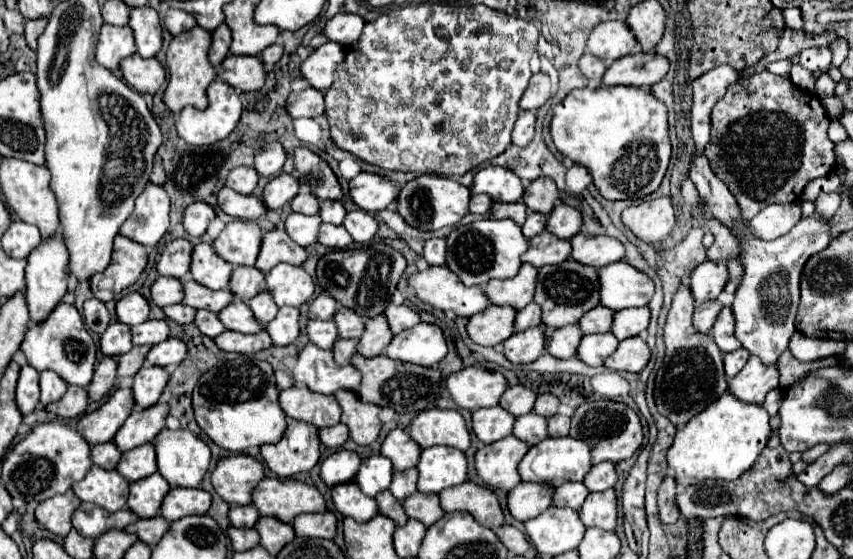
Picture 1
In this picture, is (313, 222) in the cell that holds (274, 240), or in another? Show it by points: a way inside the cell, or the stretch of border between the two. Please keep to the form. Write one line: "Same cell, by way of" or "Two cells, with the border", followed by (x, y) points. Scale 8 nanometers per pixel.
Two cells, with the border (285, 229), (287, 230), (287, 233), (293, 238), (293, 241), (295, 241), (295, 243), (298, 243), (299, 245), (301, 245), (301, 247), (307, 248)

